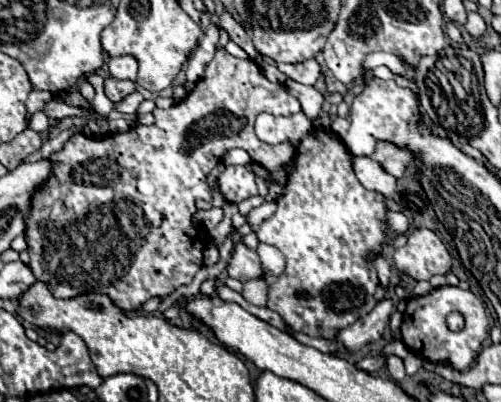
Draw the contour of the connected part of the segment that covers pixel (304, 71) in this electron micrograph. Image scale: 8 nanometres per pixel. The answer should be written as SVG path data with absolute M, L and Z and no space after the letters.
M307 60L303 64L277 64L277 66L291 80L301 84L314 86L319 78L319 64L315 60Z

